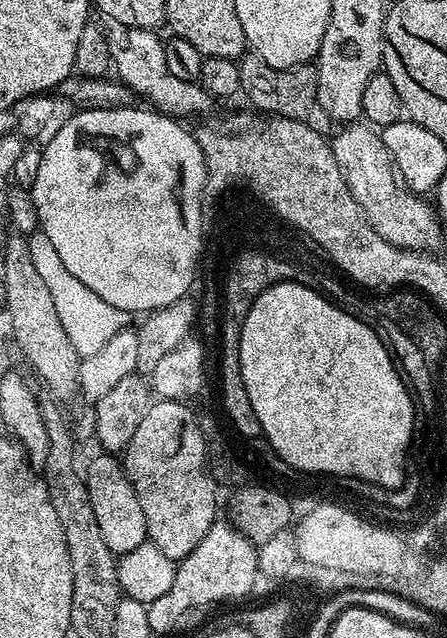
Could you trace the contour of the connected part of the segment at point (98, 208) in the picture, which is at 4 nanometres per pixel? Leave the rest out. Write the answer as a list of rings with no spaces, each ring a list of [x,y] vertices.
[[[136,105],[77,110],[72,119],[66,121],[66,125],[62,125],[62,129],[58,129],[58,133],[54,133],[48,143],[43,144],[42,165],[38,165],[38,177],[30,189],[40,218],[39,230],[50,237],[58,257],[62,257],[62,265],[66,265],[66,269],[70,269],[70,273],[74,273],[74,277],[78,277],[78,281],[86,285],[86,289],[94,289],[94,293],[98,293],[102,301],[129,313],[151,313],[185,298],[196,279],[196,266],[200,263],[200,250],[204,247],[204,207],[200,204],[200,195],[205,194],[207,169],[204,167],[204,150],[200,140],[196,135],[192,136],[180,124],[183,122],[177,121],[173,116],[155,109],[144,110],[148,111],[139,111]]]

